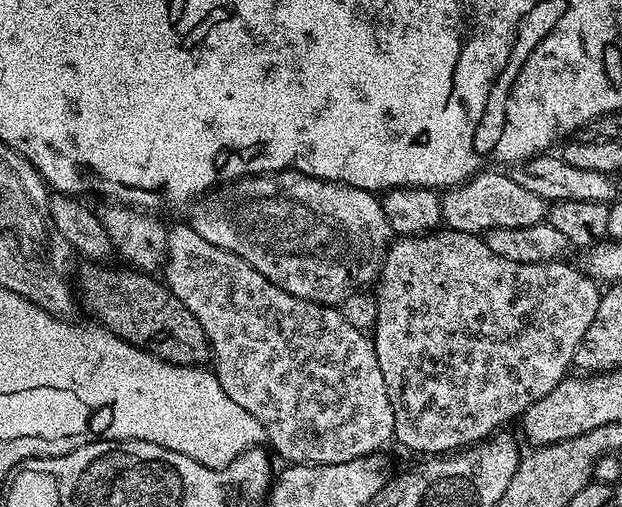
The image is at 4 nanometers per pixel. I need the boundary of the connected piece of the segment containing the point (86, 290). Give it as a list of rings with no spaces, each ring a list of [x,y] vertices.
[[[84,263],[78,269],[78,301],[93,313],[95,320],[126,343],[154,354],[171,365],[209,364],[212,349],[202,323],[190,315],[186,303],[178,299],[159,276],[131,267],[115,269],[112,263]]]

